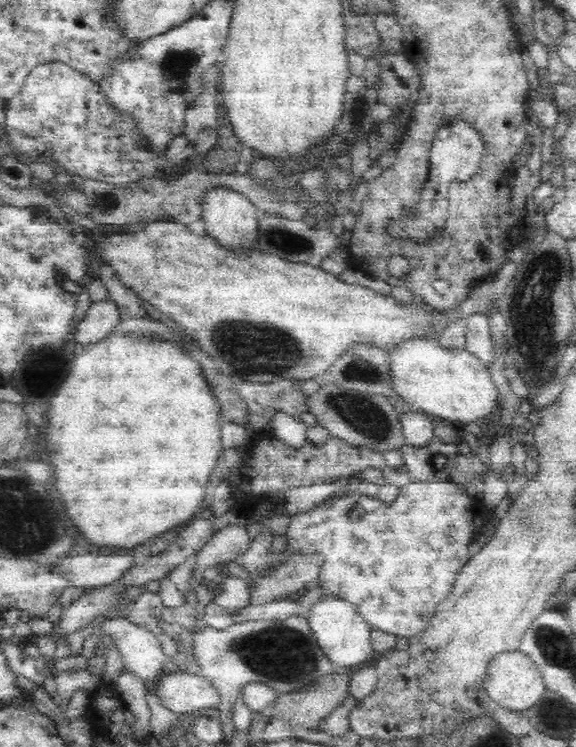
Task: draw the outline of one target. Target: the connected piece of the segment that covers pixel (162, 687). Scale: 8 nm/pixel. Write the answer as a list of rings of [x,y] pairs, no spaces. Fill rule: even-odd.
[[[192,671],[166,675],[158,686],[152,686],[151,689],[167,708],[176,713],[190,713],[202,708],[221,711],[224,707],[218,688]]]

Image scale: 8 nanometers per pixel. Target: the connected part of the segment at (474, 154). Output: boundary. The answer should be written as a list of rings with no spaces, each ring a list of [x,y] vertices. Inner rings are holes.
[[[454,125],[437,131],[430,153],[428,187],[425,188],[425,199],[421,202],[421,210],[423,211],[417,221],[413,225],[406,226],[401,234],[409,232],[409,234],[424,236],[422,233],[424,228],[434,228],[434,224],[442,222],[449,204],[447,195],[449,184],[458,180],[466,180],[470,176],[470,172],[474,172],[474,160],[478,160],[478,152],[480,152],[480,143],[478,143],[478,137],[474,135],[474,131],[470,130],[470,127]]]

